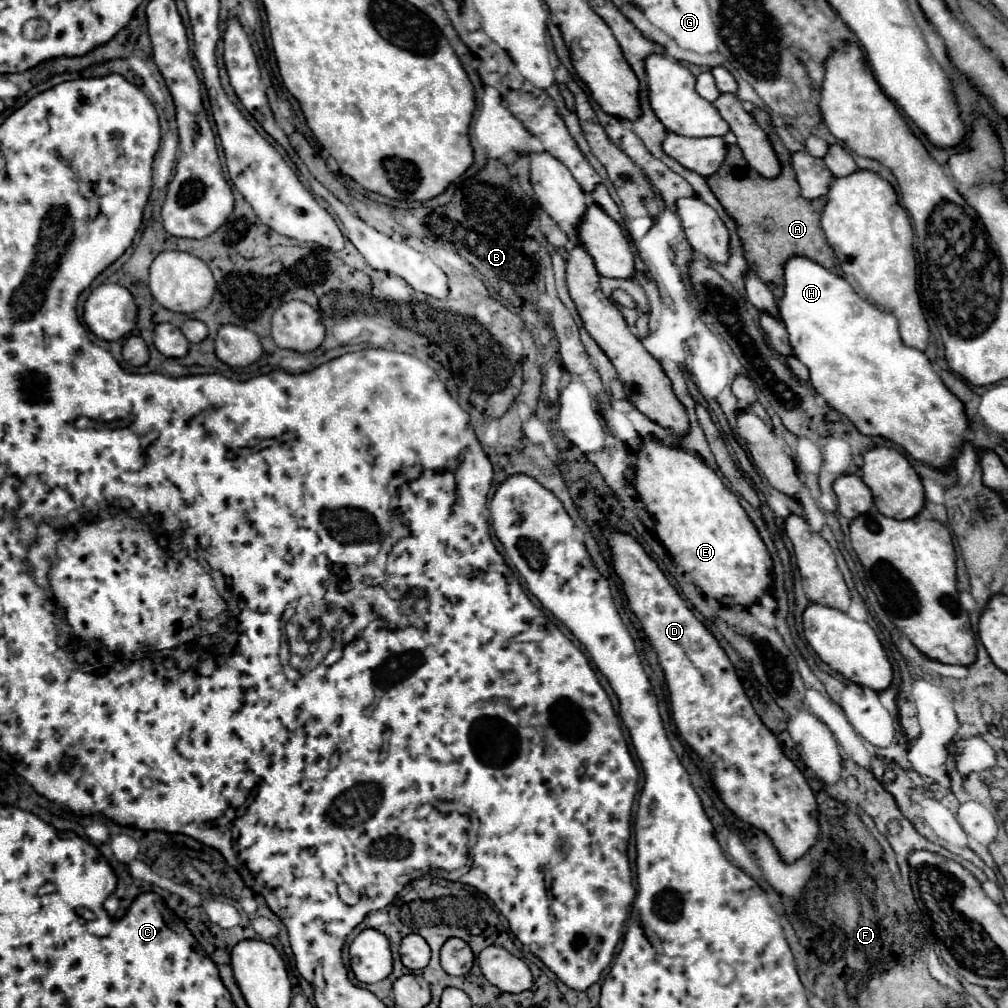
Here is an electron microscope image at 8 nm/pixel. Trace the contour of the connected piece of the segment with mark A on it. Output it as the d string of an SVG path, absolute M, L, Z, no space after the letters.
M774 136L774 152L782 164L782 172L776 178L732 178L728 174L726 164L720 170L706 178L710 190L718 198L718 202L726 208L728 216L738 226L738 236L744 242L744 258L748 258L748 266L760 280L766 284L782 286L784 278L780 278L780 266L790 256L808 256L824 268L834 268L836 258L832 248L828 246L822 228L818 226L818 212L822 212L826 198L806 200L800 196L800 186L794 178L794 170L790 164L790 152L782 146L778 136Z

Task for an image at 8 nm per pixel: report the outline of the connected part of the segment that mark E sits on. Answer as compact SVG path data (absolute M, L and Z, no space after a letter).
M656 438L640 442L634 450L632 484L656 522L658 540L666 546L685 580L727 606L746 608L768 590L772 558L756 526L738 498L698 456L666 446Z

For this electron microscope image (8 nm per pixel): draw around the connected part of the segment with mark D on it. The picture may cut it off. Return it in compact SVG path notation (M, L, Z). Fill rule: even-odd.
M606 530L606 540L628 604L658 652L680 736L712 770L724 804L744 822L764 830L786 862L798 860L818 836L818 806L804 774L782 754L774 734L756 716L726 652L696 620L656 562L628 534Z

